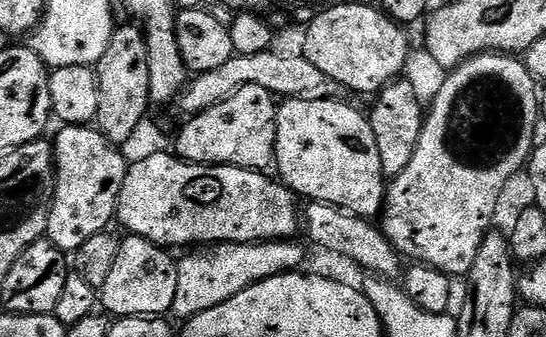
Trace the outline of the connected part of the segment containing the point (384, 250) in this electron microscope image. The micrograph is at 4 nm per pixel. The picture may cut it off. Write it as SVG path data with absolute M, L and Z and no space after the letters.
M318 200L308 201L303 208L303 232L310 236L309 240L314 245L327 246L333 250L339 250L342 254L347 254L372 275L397 278L401 272L403 257L396 246L386 238L384 231L378 225L376 228L373 223L372 219Z

